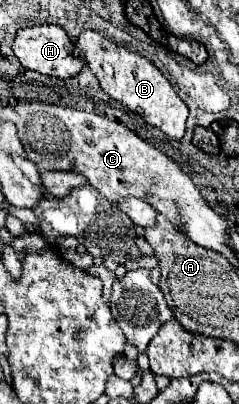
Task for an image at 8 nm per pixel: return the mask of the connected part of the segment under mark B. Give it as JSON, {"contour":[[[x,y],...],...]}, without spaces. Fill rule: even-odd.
{"contour":[[[84,30],[76,40],[76,48],[82,52],[92,74],[98,78],[102,90],[110,98],[122,102],[124,106],[140,114],[148,124],[160,128],[170,138],[184,136],[188,108],[180,100],[180,96],[174,92],[170,82],[164,78],[164,74],[148,58],[118,46],[116,42],[104,38],[100,32],[94,32],[94,30]]]}

